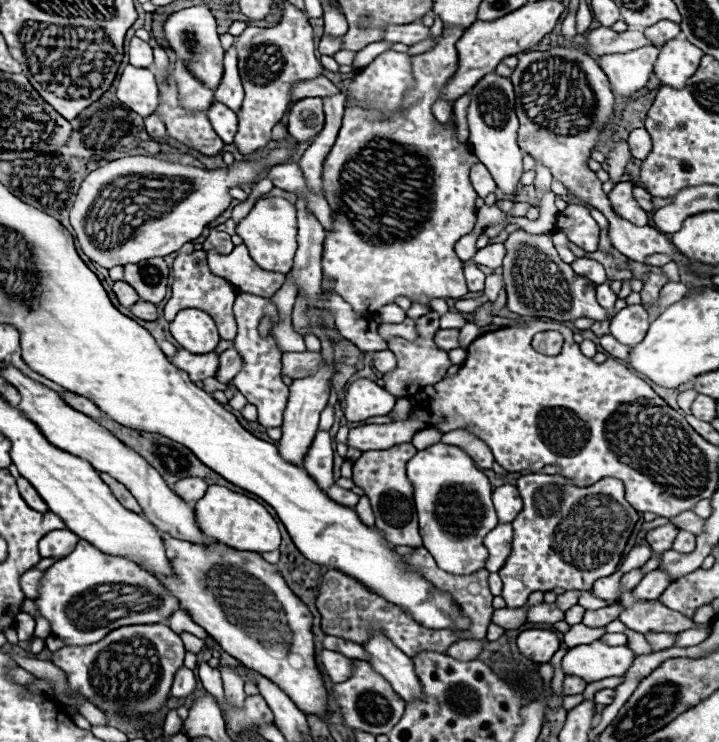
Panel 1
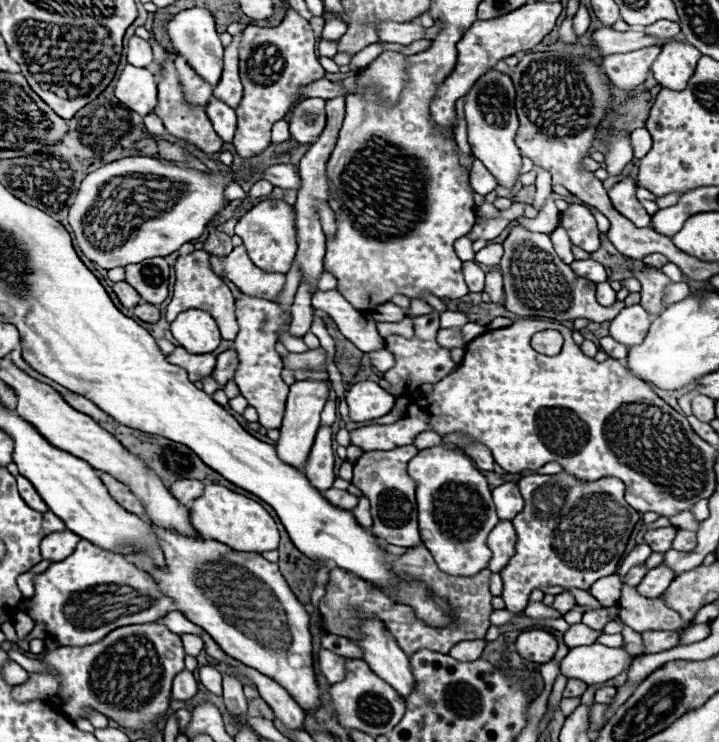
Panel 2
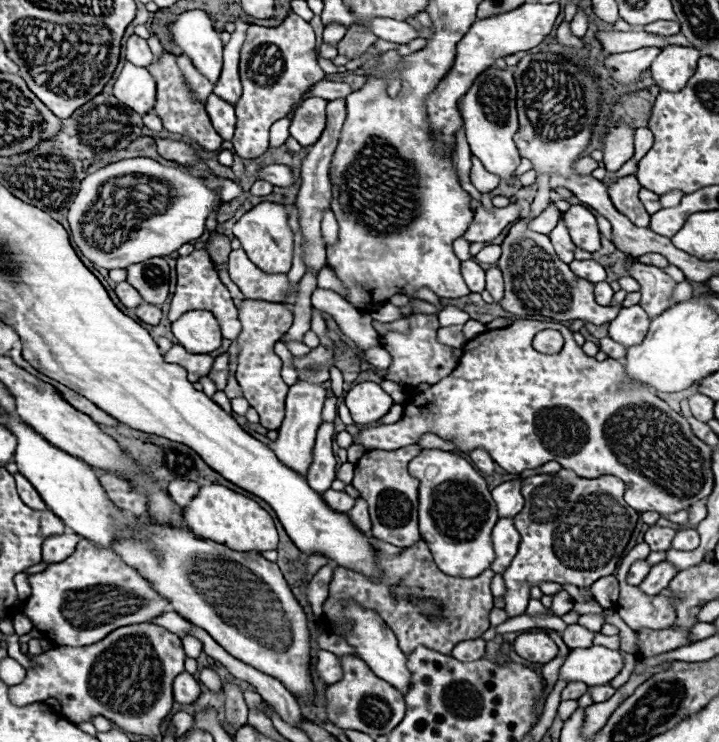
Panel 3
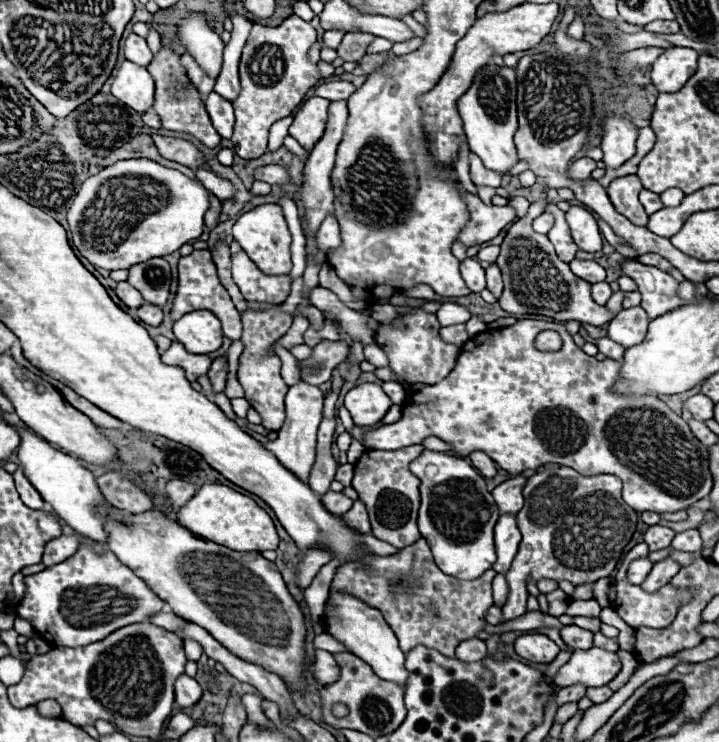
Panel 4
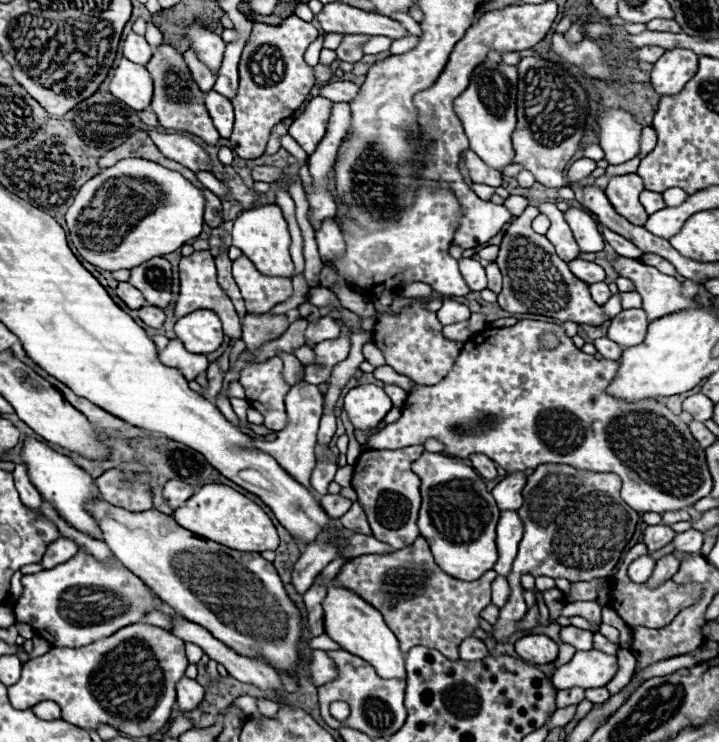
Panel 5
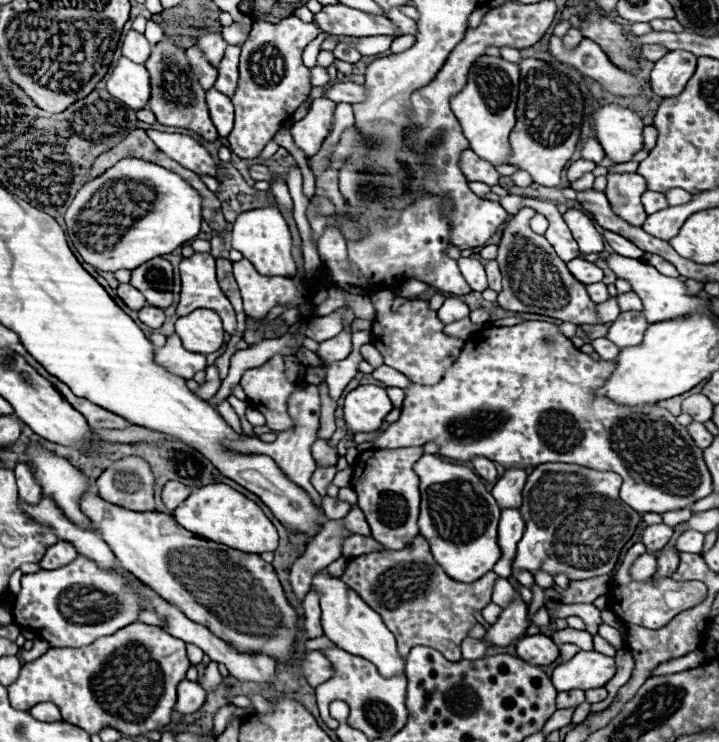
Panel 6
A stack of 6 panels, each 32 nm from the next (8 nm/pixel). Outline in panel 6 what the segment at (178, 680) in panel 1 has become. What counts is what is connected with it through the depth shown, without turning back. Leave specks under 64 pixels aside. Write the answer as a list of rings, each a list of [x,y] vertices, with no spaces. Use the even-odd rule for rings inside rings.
[[[182,680],[178,684],[178,702],[176,702],[176,710],[180,714],[192,714],[196,710],[200,710],[200,706],[206,700],[206,692],[198,682],[190,682],[190,680]]]

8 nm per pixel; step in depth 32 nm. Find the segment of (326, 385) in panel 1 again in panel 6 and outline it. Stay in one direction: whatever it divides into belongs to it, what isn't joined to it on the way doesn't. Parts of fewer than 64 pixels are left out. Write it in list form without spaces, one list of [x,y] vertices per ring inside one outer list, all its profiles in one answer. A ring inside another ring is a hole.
[[[298,384],[296,390],[290,394],[288,398],[288,414],[294,420],[294,426],[280,432],[278,438],[274,442],[262,442],[258,438],[246,438],[240,442],[232,442],[228,446],[232,446],[232,450],[238,452],[260,452],[260,454],[268,454],[270,458],[276,460],[276,464],[282,468],[282,472],[296,482],[298,486],[302,486],[312,500],[320,506],[322,496],[316,494],[316,490],[312,490],[312,484],[308,482],[308,478],[312,476],[312,470],[316,468],[316,462],[312,458],[312,442],[316,442],[316,432],[318,432],[318,420],[320,420],[320,398],[318,398],[318,388],[312,384]]]

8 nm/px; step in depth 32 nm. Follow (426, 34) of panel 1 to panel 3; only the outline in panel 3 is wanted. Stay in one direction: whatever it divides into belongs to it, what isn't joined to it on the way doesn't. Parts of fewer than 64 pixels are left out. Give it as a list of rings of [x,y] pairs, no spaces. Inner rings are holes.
[[[374,18],[364,22],[378,38],[394,42],[394,44],[406,44],[412,42],[414,38],[420,38],[418,28],[410,26],[408,22],[398,22],[392,18]]]

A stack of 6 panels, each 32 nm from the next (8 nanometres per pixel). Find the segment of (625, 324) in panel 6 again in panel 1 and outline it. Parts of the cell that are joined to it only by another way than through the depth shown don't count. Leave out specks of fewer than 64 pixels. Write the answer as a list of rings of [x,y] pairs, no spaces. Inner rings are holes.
[[[640,304],[626,306],[610,320],[610,334],[626,346],[636,346],[644,340],[648,326],[650,326],[650,316]]]

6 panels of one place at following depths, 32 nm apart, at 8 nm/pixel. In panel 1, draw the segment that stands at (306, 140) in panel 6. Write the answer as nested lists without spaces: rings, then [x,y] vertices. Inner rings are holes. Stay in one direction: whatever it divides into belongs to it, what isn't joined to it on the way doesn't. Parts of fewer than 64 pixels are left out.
[[[302,98],[290,106],[288,132],[298,140],[306,142],[314,138],[324,126],[322,98]]]

